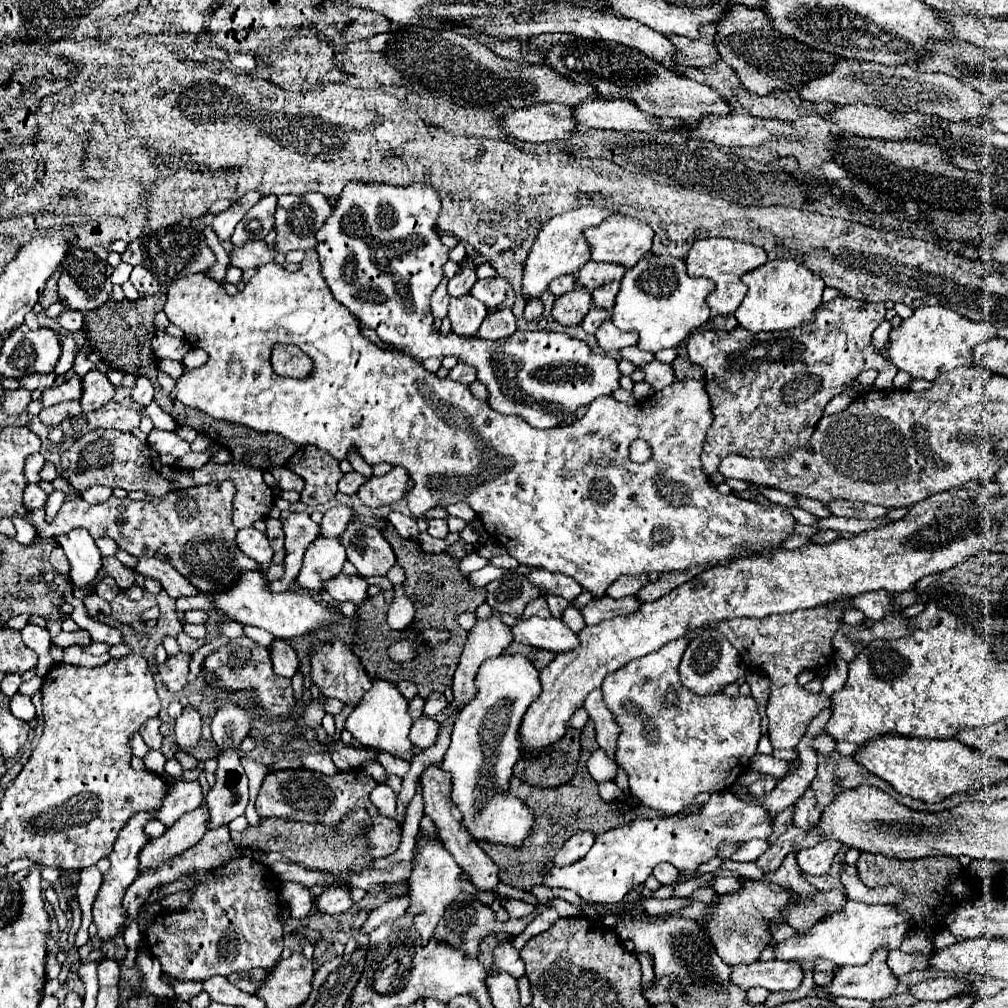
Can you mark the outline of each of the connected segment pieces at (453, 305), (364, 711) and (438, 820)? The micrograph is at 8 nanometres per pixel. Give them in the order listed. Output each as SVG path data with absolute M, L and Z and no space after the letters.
M470 294L462 298L452 298L448 308L452 332L458 336L474 336L486 314L488 314L486 306Z
M372 680L372 688L362 696L362 702L346 720L346 730L366 748L388 752L394 758L410 762L414 758L414 744L408 738L414 720L408 714L408 700L400 694L398 686L388 680Z
M428 766L422 772L420 782L424 786L424 804L426 804L424 812L426 812L426 816L432 818L434 826L438 828L438 836L440 836L442 844L454 856L454 860L460 864L462 872L466 872L470 876L470 882L476 888L480 888L480 890L492 890L498 884L498 866L482 852L482 848L470 838L468 830L462 826L462 814L450 802L450 774L442 772L438 766Z

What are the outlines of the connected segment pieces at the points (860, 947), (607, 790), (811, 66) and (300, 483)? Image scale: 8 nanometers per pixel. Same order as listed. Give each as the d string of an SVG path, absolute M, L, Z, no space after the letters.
M846 900L842 912L828 914L824 920L814 924L808 934L796 934L786 942L780 942L774 946L778 960L810 960L826 958L834 962L836 966L846 964L866 964L874 950L886 948L896 950L900 948L902 936L910 928L910 914L900 912L896 906L872 906L872 904L860 904L854 900Z
M608 780L608 782L600 782L598 788L600 788L600 798L604 798L606 802L614 802L616 792L622 792L612 780Z
M770 24L770 32L718 32L716 48L720 58L740 76L742 86L758 96L766 96L774 90L798 90L798 86L828 74L834 70L838 56L816 50L810 46L780 34Z
M280 466L280 468L274 468L272 470L272 476L276 478L276 484L280 490L296 490L296 492L302 492L304 488L304 480L294 474L292 470L288 470L286 466Z

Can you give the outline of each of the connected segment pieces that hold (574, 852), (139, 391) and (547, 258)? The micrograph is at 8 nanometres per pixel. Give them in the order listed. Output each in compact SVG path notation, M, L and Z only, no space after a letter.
M578 832L572 838L566 840L566 844L558 850L558 854L554 856L556 866L568 866L572 862L578 862L594 844L594 832Z
M138 376L136 378L136 386L132 388L132 398L140 406L148 406L152 402L152 394L154 394L154 388L152 388L150 380L146 376Z
M582 206L576 210L570 210L566 214L554 216L538 234L530 256L524 266L524 278L522 278L522 292L528 298L538 296L540 292L548 290L548 284L564 274L574 274L578 272L588 260L590 260L590 244L586 242L584 230L602 224L608 216L612 216L614 210L608 208L598 208L598 206Z

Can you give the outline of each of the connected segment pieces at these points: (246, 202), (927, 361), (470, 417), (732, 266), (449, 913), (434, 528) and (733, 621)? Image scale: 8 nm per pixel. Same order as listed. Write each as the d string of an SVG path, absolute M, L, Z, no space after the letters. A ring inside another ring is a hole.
M248 192L246 196L242 196L240 200L236 200L228 210L224 210L224 212L220 212L220 214L210 214L210 212L206 212L204 216L198 218L198 222L200 222L202 226L212 228L212 230L216 232L216 236L224 242L224 240L228 240L228 238L232 236L234 226L236 226L236 224L246 216L246 212L260 200L260 196L262 196L262 194L258 194L258 192Z
M926 306L914 310L914 314L906 318L900 328L890 332L890 348L886 350L886 354L892 364L898 366L898 370L908 372L912 378L926 378L932 382L940 374L950 372L958 366L972 366L972 350L980 342L990 340L994 336L996 328L990 322L968 320L950 308Z
M308 250L304 260L300 262L300 268L296 272L288 272L284 270L280 264L276 262L268 262L266 266L260 266L258 272L250 278L250 282L244 286L242 292L238 292L236 296L226 294L224 286L210 280L206 274L192 274L186 278L178 278L174 280L168 290L166 290L166 304L164 304L164 312L168 316L168 320L172 324L176 324L184 334L186 340L208 352L210 360L202 366L202 368L194 368L194 370L186 370L178 380L176 380L176 388L174 388L174 396L178 402L182 402L188 408L196 408L216 420L226 420L232 424L240 424L244 428L256 430L256 432L276 432L282 434L284 438L288 438L290 442L304 446L304 444L314 444L320 450L328 452L330 456L334 456L336 460L346 460L350 450L354 450L360 458L364 458L366 464L374 466L380 462L388 462L392 466L404 466L414 482L412 490L410 490L410 498L408 498L408 508L412 512L414 518L422 518L426 510L436 508L436 506L450 506L456 502L466 502L470 504L470 508L476 512L476 516L482 520L482 526L486 528L486 532L492 536L494 542L502 544L510 556L514 556L520 564L530 566L530 568L544 568L550 572L560 572L566 574L570 578L574 578L582 588L586 588L588 592L594 594L594 598L602 598L606 594L606 588L622 574L626 576L640 576L640 574L664 574L664 572L682 572L688 570L692 566L726 566L728 562L740 558L740 556L758 556L758 554L774 554L776 548L780 548L784 544L784 540L788 540L794 534L794 526L796 520L790 514L790 510L786 506L780 504L772 504L772 506L762 506L754 500L742 500L738 496L724 496L720 494L712 484L710 478L704 474L702 470L702 462L700 462L700 454L704 448L704 440L706 440L706 430L712 424L712 410L710 410L710 398L706 392L706 384L704 380L682 380L682 382L672 382L670 386L662 388L660 392L652 394L648 400L636 404L636 406L626 406L618 400L614 400L612 396L602 396L598 400L594 400L588 406L588 412L584 414L582 420L576 420L572 426L556 426L552 430L538 430L528 426L522 418L518 416L502 416L496 410L492 410L488 406L488 402L482 402L478 398L474 398L468 390L468 386L458 384L450 378L438 378L434 372L426 372L424 366L410 358L408 354L402 354L400 350L384 350L380 346L376 346L374 342L370 342L362 332L360 332L360 324L356 320L356 316L342 306L338 300L334 300L334 296L330 294L330 288L326 286L322 274L320 274L320 264L318 264L318 252L316 250ZM274 344L294 344L298 346L304 354L308 354L314 360L314 372L304 378L304 380L294 380L294 378L282 378L276 376L270 364L270 352ZM634 440L646 440L652 448L652 456L648 462L638 464L630 460L630 444Z
M704 238L692 244L692 250L686 256L686 266L690 276L706 276L714 280L716 289L707 296L706 302L714 316L726 316L732 314L746 296L746 286L740 282L740 276L762 266L766 260L768 260L766 252L752 244L730 240L730 238Z
M460 894L460 896L446 908L446 914L442 916L442 922L438 922L436 934L438 934L440 940L446 940L450 946L456 946L456 948L464 950L466 956L476 958L476 956L478 956L478 950L480 950L480 942L482 942L484 936L488 936L490 932L500 932L500 930L506 930L510 936L518 936L518 934L522 934L522 930L526 930L526 926L528 926L536 916L540 916L547 907L555 908L559 916L563 918L576 917L581 913L581 909L557 897L546 904L536 906L536 910L534 910L528 918L510 918L508 922L498 922L496 912L492 912L488 904L482 904L480 900L476 900L474 894Z
M430 520L428 534L434 538L446 538L448 536L448 524L446 520Z
M840 598L836 602L836 608L830 608L830 604L822 604L818 608L796 610L792 614L770 614L766 618L730 618L722 622L712 622L710 626L702 626L686 634L686 640L698 638L698 634L702 634L706 628L718 630L740 652L740 658L748 668L762 670L770 680L770 698L766 706L766 714L770 720L770 742L774 748L796 748L798 742L804 738L810 722L822 710L832 708L830 696L806 692L798 684L796 676L802 670L820 670L830 664L834 656L832 638L842 626L842 616L848 610L846 602L850 602L850 598Z

